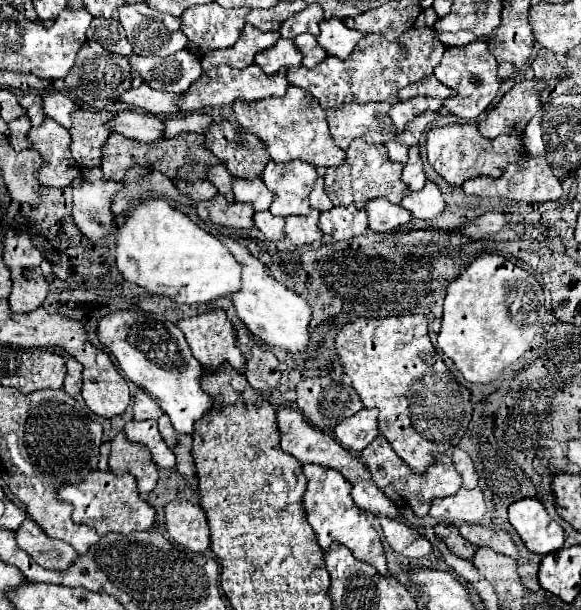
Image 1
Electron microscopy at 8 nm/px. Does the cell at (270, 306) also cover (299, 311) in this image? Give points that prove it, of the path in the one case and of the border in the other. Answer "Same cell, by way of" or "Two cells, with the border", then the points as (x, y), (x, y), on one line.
Same cell, by way of (285, 311)

